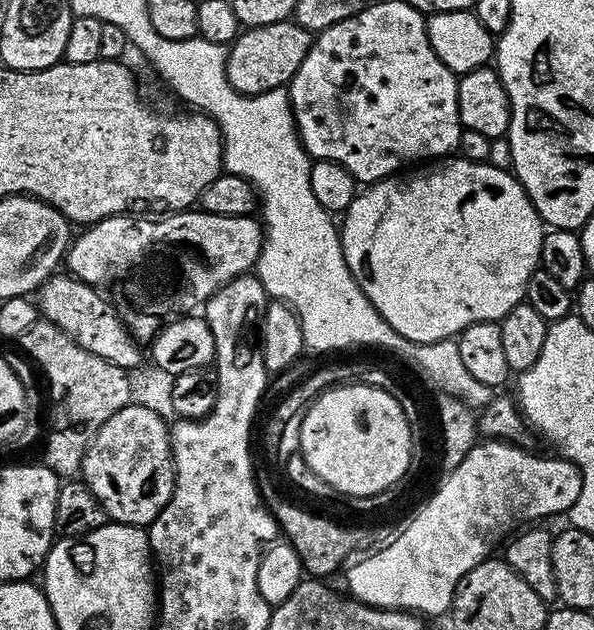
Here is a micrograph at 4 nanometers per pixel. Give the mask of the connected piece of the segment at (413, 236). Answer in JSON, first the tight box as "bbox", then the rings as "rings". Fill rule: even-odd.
{"bbox":[339,159,546,345],"rings":[[[441,159],[409,172],[386,177],[384,181],[372,182],[368,187],[362,188],[349,204],[349,208],[344,210],[345,222],[340,222],[339,232],[343,255],[347,259],[347,267],[351,275],[357,280],[359,287],[375,307],[375,311],[383,315],[383,319],[402,339],[413,345],[430,345],[436,341],[448,341],[456,338],[462,329],[471,327],[475,323],[500,322],[501,318],[507,315],[507,311],[511,311],[511,307],[525,301],[527,279],[531,279],[533,272],[542,264],[541,244],[546,230],[543,228],[541,216],[525,193],[521,182],[512,172],[497,169],[491,164],[460,159]]]}

